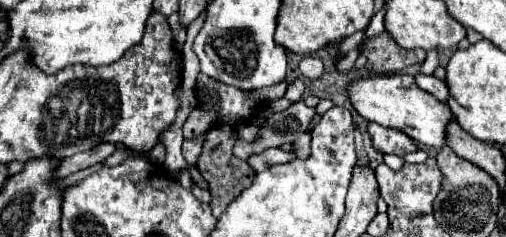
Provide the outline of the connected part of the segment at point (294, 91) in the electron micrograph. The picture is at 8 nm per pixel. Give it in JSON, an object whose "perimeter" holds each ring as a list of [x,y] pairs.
{"perimeter":[[[297,79],[297,81],[293,81],[293,83],[287,87],[285,99],[289,99],[291,103],[297,103],[297,101],[301,101],[301,95],[303,95],[303,91],[305,91],[305,83],[303,83],[301,79]]]}

